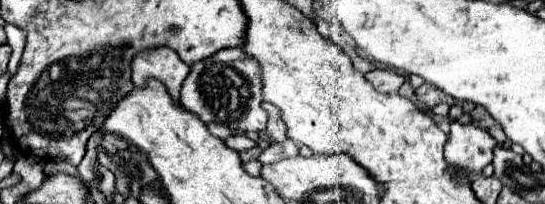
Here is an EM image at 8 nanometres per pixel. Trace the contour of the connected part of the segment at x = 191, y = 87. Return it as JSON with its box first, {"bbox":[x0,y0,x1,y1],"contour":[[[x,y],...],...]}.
{"bbox":[181,48,271,142],"contour":[[[243,48],[219,50],[215,56],[209,56],[207,60],[195,62],[191,66],[191,72],[181,88],[181,104],[185,110],[195,112],[203,122],[217,122],[231,130],[243,130],[243,132],[251,130],[251,132],[257,132],[261,140],[271,142],[269,136],[265,136],[267,112],[261,108],[261,72],[259,70],[261,68],[259,68],[257,60],[249,60],[249,56],[245,56]]]}

